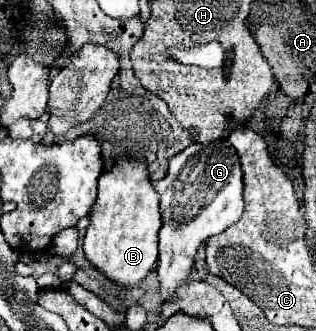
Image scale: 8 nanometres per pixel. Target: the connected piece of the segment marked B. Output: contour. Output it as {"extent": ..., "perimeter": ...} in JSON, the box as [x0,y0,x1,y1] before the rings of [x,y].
{"extent":[85,160,161,288],"perimeter":[[[117,160],[111,172],[101,174],[99,194],[91,208],[91,224],[85,232],[85,258],[107,280],[131,288],[139,284],[157,262],[157,232],[161,228],[159,196],[141,162]]]}

